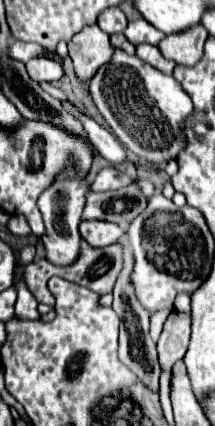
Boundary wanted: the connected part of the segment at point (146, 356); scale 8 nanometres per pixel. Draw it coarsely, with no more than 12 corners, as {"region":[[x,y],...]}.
{"region":[[120,240],[124,268],[114,284],[120,360],[158,390],[160,364],[148,334],[150,312],[130,274],[132,248]]}

